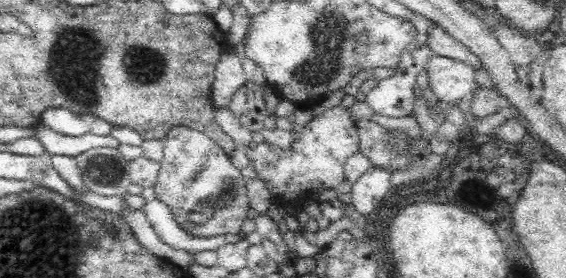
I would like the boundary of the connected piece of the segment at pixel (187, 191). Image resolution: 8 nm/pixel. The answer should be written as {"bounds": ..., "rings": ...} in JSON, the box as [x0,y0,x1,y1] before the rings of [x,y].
{"bounds":[153,126,251,237],"rings":[[[175,126],[164,138],[163,157],[159,173],[153,185],[154,199],[168,205],[172,216],[191,237],[218,237],[218,235],[241,233],[240,227],[251,208],[246,195],[246,186],[241,171],[210,137],[194,129]]]}

